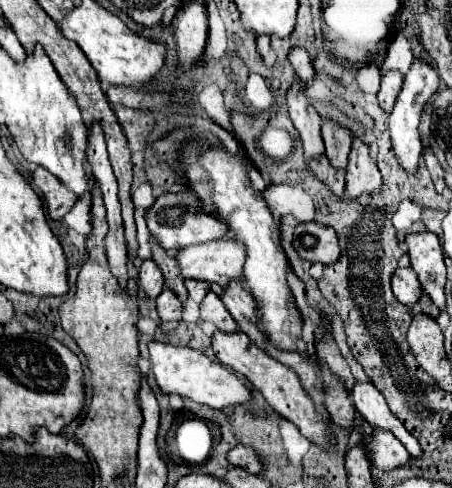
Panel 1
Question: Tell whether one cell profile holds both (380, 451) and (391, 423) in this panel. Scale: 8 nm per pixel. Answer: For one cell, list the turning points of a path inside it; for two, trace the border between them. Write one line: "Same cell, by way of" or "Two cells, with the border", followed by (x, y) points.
Two cells, with the border (374, 428), (390, 431), (403, 443), (413, 459)

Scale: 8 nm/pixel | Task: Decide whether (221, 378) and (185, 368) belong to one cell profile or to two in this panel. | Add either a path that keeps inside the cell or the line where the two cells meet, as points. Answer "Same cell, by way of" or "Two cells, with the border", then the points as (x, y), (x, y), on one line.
Same cell, by way of (203, 376)

